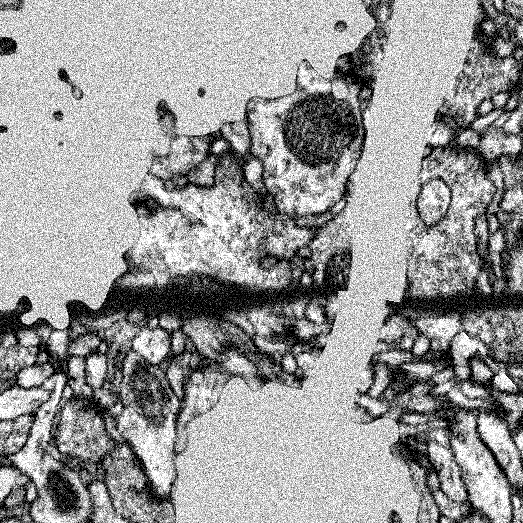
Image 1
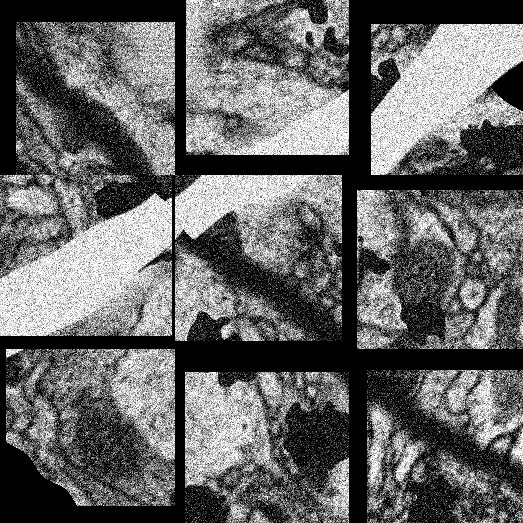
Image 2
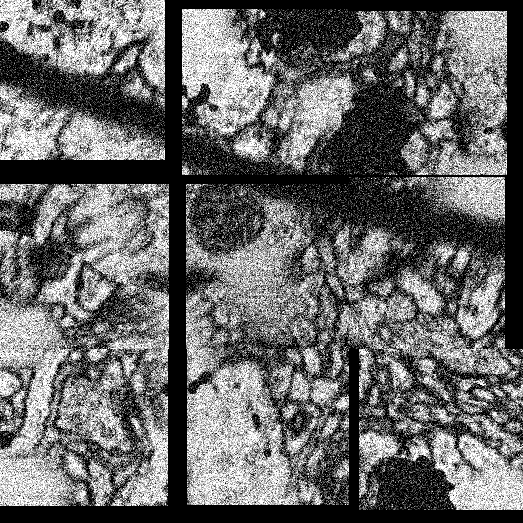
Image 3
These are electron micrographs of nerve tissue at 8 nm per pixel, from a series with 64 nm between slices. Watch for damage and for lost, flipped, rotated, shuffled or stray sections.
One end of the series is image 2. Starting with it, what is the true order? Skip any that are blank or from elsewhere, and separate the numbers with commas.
2, 1, 3

